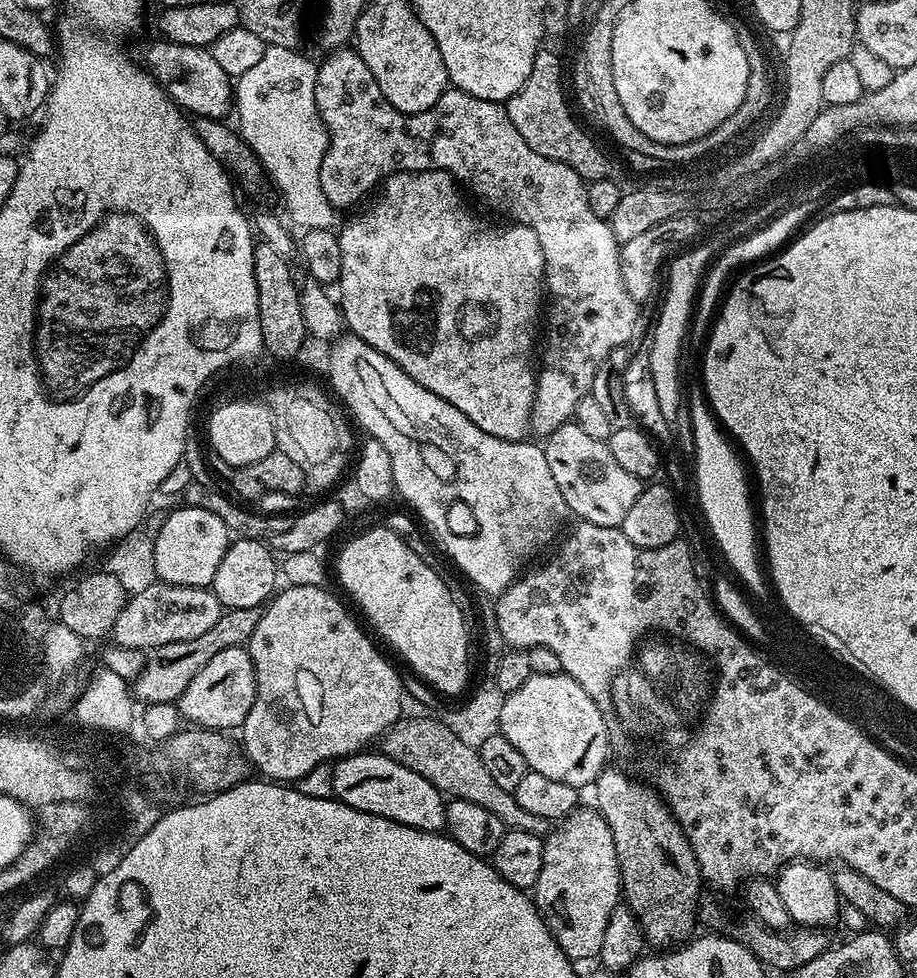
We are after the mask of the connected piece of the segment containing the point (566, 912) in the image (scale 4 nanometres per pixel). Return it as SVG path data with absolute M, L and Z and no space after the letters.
M577 807L543 837L542 870L534 889L534 903L540 916L573 962L595 961L599 957L610 914L622 904L614 834L610 834L604 815L588 808Z

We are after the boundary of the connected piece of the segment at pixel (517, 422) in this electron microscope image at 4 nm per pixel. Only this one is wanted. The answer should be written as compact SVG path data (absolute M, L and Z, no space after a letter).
M437 168L395 172L383 181L379 189L380 197L369 208L362 209L357 216L352 216L345 222L344 229L338 232L341 254L338 303L342 320L351 335L357 336L362 342L374 346L374 350L389 356L402 371L410 374L410 378L414 378L414 382L418 382L418 386L430 390L430 394L438 394L438 398L462 410L462 414L466 414L466 418L470 418L470 422L474 422L478 430L486 430L486 434L494 434L494 438L520 442L529 435L532 403L536 397L536 372L532 347L535 344L537 347L538 344L538 321L542 316L542 293L545 291L542 246L534 230L530 230L527 224L515 222L483 224L464 205L459 187L461 188L461 185L455 176Z

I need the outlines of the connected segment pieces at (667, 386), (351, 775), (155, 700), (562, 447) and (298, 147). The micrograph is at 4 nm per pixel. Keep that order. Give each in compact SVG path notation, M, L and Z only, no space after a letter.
M694 247L679 253L671 259L666 270L666 292L660 308L660 314L654 328L652 342L648 346L648 357L650 358L651 377L654 380L654 388L657 393L658 403L665 415L666 422L675 425L680 416L680 406L682 407L682 397L678 392L681 380L678 373L678 364L682 351L678 349L678 338L682 333L682 326L686 318L686 309L695 303L699 286L704 274L698 270L698 266L708 266L711 263L708 252L697 252Z
M361 750L354 756L345 756L330 768L332 796L354 810L381 816L395 824L421 828L423 832L445 831L445 797L422 774L394 762L379 751Z
M230 608L221 611L218 622L206 630L206 634L198 634L198 638L190 638L182 642L170 642L161 648L151 649L150 655L145 659L144 669L139 672L134 681L134 696L137 701L145 700L145 705L172 704L179 701L180 695L190 686L194 674L214 654L222 654L227 648L238 648L247 645L250 634L254 634L254 626L260 621L260 608Z
M569 422L551 432L543 441L542 447L546 463L550 466L550 474L554 474L558 490L562 490L565 509L571 515L573 512L580 520L607 528L620 528L630 506L634 506L638 500L642 481L618 466L607 443L598 438L590 438L590 434L583 432L582 426Z
M267 45L262 58L252 60L248 64L246 74L242 74L235 81L234 116L240 119L238 131L259 158L265 173L270 177L270 184L280 191L280 196L284 199L284 208L288 211L287 219L289 221L292 219L300 230L331 229L338 212L332 207L326 194L322 194L322 182L320 181L322 158L328 153L328 131L324 128L314 98L317 65L311 64L302 53L303 51L286 46Z

